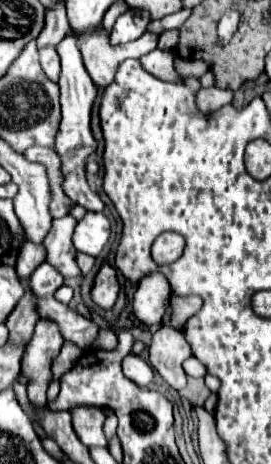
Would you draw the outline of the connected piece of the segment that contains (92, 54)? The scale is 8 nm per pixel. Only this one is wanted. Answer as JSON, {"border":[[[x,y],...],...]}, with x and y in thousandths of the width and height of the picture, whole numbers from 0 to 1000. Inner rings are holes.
{"border":[[[380,58],[321,63],[292,80],[314,149],[351,183],[387,188],[417,175],[432,144],[476,123],[528,123],[579,101],[579,75],[528,71],[513,84],[461,97],[410,97],[402,71]]]}

